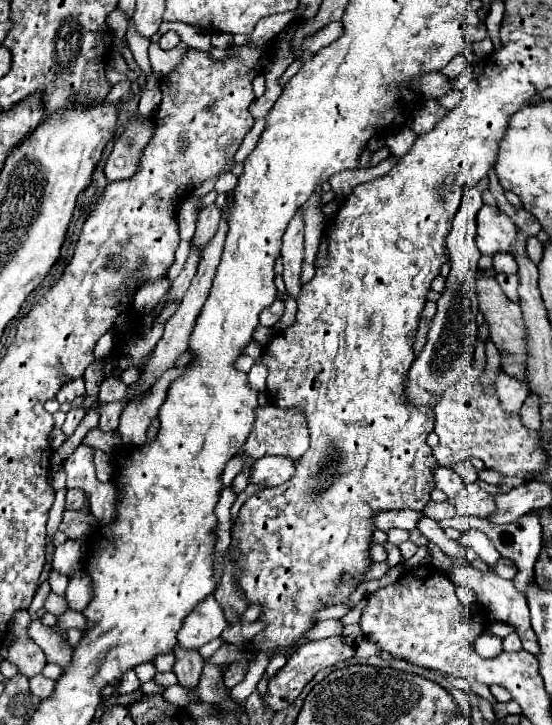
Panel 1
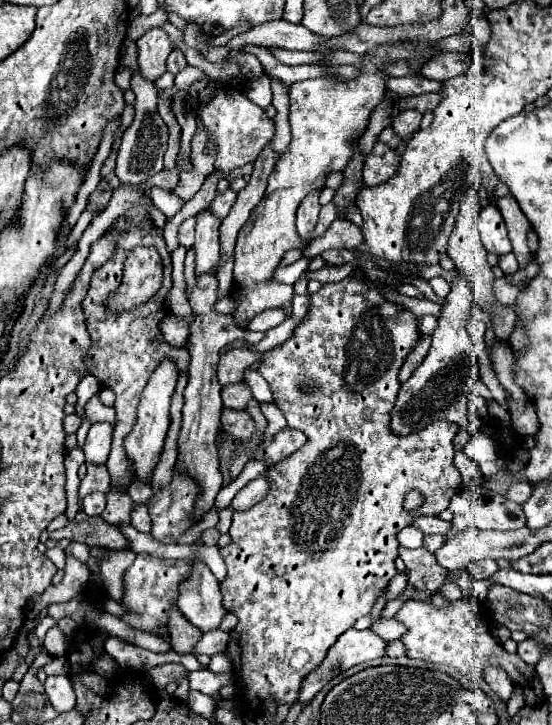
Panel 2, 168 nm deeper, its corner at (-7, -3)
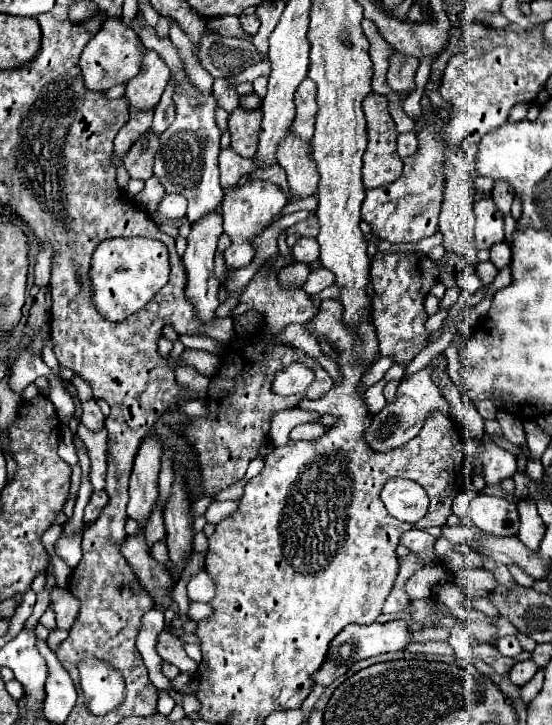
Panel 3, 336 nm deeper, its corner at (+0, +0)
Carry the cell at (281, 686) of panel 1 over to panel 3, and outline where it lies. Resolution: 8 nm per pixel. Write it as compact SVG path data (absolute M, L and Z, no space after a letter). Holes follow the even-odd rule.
M394 619L388 623L372 623L372 625L348 625L342 633L338 633L334 637L334 641L330 645L330 655L324 661L322 669L318 673L314 673L314 681L320 685L330 685L340 675L344 675L356 661L376 657L382 653L390 653L390 651L404 651L410 641L412 641L410 627L404 619Z

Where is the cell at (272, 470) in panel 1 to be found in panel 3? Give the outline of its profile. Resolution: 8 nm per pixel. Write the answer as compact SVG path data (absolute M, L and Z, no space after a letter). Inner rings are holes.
M216 501L216 503L212 503L210 507L208 507L208 511L204 513L204 517L206 517L206 521L208 523L212 523L212 525L216 525L216 523L220 523L222 519L226 519L228 515L232 515L234 511L236 511L236 507L238 507L238 501Z

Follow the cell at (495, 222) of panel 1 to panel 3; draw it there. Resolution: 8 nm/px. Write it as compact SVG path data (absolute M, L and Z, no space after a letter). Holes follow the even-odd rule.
M492 199L476 201L476 229L474 245L478 249L490 249L494 243L504 241L504 219L498 213Z

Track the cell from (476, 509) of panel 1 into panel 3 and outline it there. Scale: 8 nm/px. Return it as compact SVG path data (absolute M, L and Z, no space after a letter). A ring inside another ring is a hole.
M478 493L472 499L470 515L478 529L482 529L484 533L500 535L500 537L514 537L520 527L516 505L492 495Z

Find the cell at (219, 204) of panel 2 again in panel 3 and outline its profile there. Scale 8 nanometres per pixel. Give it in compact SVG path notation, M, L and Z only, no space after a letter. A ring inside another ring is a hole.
M230 147L222 149L222 153L220 153L220 185L224 189L238 185L238 181L242 177L254 173L256 169L258 169L258 165L254 165L254 159L238 157L238 153L234 153Z

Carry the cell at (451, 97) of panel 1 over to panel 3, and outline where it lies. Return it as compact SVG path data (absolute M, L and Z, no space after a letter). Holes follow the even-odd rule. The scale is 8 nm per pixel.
M394 51L390 55L390 69L388 69L388 85L398 93L410 93L416 89L414 73L418 69L416 57L406 57L404 53Z

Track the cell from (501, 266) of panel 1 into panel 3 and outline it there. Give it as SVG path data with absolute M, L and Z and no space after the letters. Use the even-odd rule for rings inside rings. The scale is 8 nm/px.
M506 241L494 245L494 249L490 249L490 261L498 267L498 269L504 269L508 263L510 263L510 247Z

